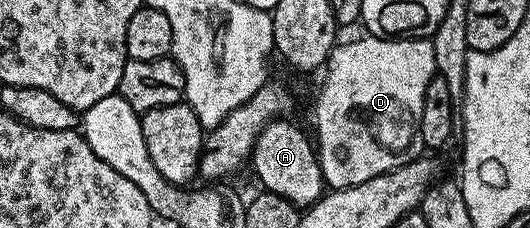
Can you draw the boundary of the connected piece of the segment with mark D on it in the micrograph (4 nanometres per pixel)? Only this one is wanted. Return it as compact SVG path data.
M363 36L357 41L348 41L345 45L340 43L333 48L326 62L328 74L324 77L320 98L316 101L314 141L318 146L320 170L329 190L366 183L366 179L374 179L374 175L394 171L415 161L426 149L420 130L422 103L426 99L426 87L430 87L430 79L437 76L431 40L422 37L393 39Z

